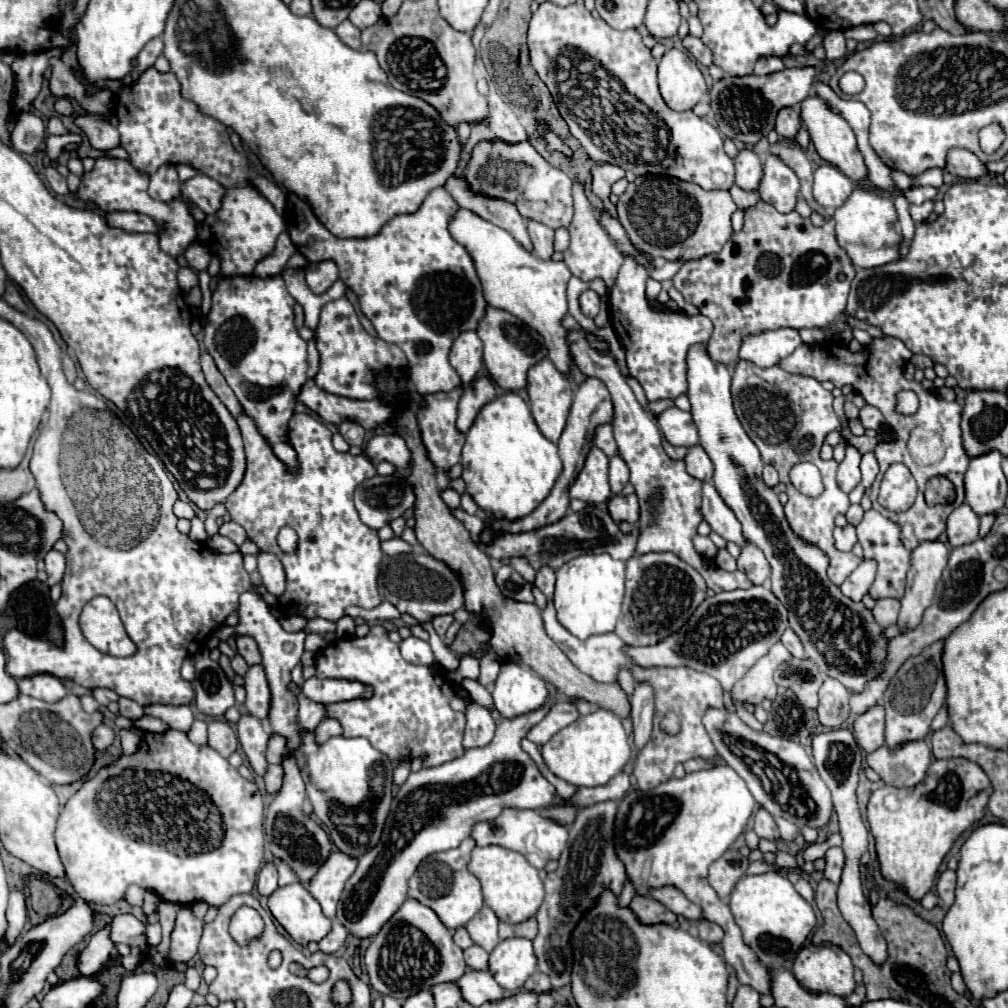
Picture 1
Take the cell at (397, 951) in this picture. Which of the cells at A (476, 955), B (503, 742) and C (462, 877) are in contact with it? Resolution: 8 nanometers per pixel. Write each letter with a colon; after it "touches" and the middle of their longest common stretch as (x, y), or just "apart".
A: touches (464, 959)
B: touches (389, 918)
C: touches (433, 912)

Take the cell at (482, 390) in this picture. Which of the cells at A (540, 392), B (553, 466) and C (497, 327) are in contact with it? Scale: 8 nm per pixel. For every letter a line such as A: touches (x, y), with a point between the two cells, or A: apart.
A: apart
B: touches (479, 411)
C: touches (492, 380)

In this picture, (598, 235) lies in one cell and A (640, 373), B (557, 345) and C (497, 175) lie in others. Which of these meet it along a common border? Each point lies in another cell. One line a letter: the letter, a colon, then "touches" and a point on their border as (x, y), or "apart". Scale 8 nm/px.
A: touches (617, 272)
B: touches (567, 267)
C: touches (572, 205)

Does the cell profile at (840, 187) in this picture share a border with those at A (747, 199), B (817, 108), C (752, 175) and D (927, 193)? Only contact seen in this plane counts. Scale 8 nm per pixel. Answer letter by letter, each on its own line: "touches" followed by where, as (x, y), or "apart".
A: apart
B: touches (841, 171)
C: apart
D: apart

